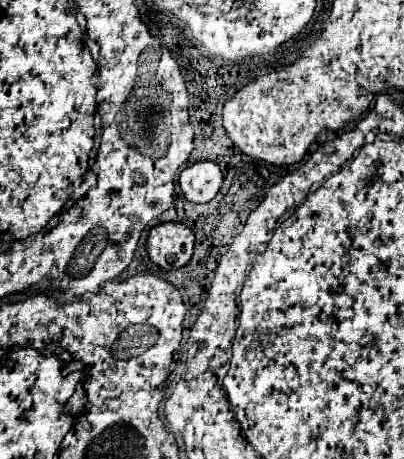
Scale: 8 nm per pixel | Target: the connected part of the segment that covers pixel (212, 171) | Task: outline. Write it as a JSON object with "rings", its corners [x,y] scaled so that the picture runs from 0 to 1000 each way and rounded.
{"rings":[[[493,351],[493,355],[453,368],[453,377],[443,386],[443,407],[463,438],[512,442],[542,420],[547,394],[552,394],[552,377],[537,355]]]}

